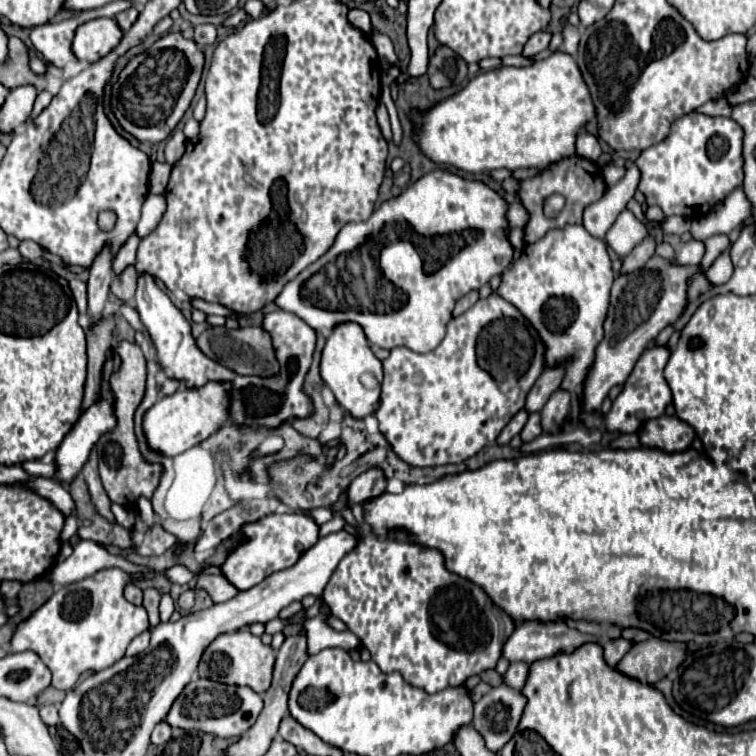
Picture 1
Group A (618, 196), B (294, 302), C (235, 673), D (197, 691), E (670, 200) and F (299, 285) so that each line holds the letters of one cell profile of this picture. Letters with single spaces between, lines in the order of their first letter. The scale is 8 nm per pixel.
A
B F
C
D
E

